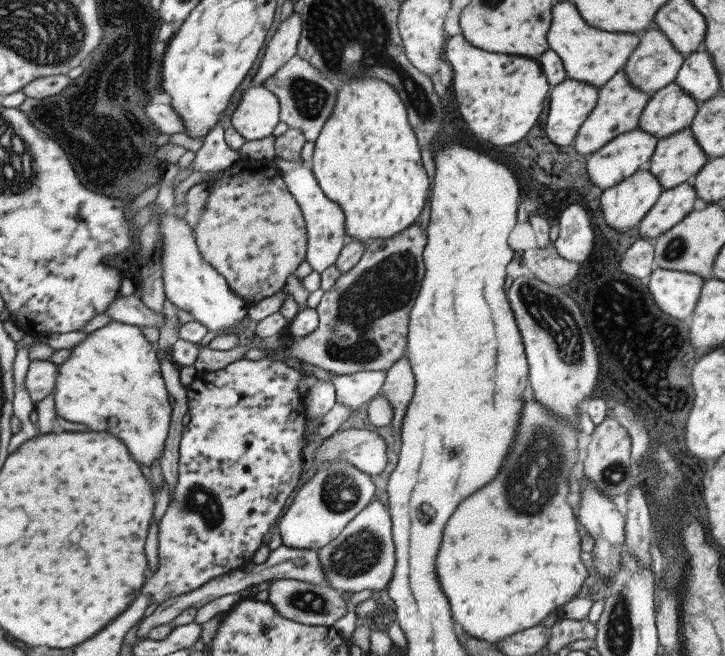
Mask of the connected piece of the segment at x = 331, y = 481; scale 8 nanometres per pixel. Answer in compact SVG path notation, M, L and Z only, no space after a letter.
M340 460L324 462L316 473L303 484L285 513L278 520L278 531L283 546L315 551L331 543L342 528L373 499L375 485L371 476Z

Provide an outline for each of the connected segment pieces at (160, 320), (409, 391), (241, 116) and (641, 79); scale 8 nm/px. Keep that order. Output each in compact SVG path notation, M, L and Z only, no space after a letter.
M136 294L123 297L117 295L114 301L108 304L104 312L113 321L127 323L133 326L151 326L161 328L164 324L164 314L150 311Z
M401 355L386 370L380 393L392 406L393 418L391 424L400 430L401 420L406 407L411 400L415 386L415 379L406 355Z
M263 86L250 87L231 114L231 128L247 142L267 138L280 121L278 105L277 98Z
M647 30L622 70L633 89L651 95L674 82L684 57L662 32Z

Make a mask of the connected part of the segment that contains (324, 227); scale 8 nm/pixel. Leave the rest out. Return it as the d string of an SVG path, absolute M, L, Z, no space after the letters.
M275 157L273 161L304 220L306 232L306 257L304 260L307 261L313 272L323 272L325 268L334 264L340 250L350 241L344 231L344 214L339 209L339 205L328 200L322 193L308 163L287 161L280 157Z

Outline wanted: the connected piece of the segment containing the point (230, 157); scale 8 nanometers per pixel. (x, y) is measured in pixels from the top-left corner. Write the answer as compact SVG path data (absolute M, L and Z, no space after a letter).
M218 120L213 129L201 140L201 146L194 152L189 164L195 171L213 172L229 168L240 157L236 150L229 149L223 139L223 120Z

